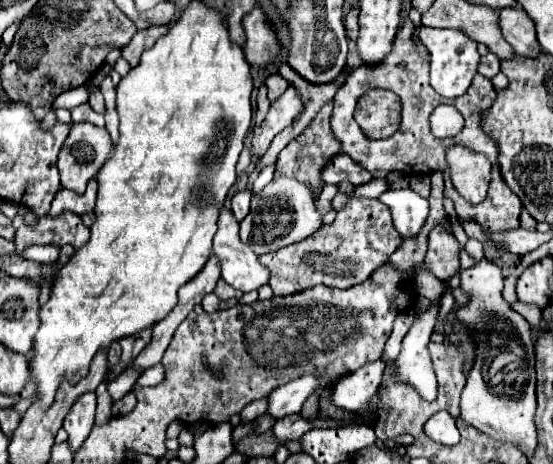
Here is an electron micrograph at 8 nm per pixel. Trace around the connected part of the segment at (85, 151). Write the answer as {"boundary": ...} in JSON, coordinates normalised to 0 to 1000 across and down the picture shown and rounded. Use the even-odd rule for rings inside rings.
{"boundary":[[[163,263],[130,267],[127,289],[116,302],[116,315],[105,336],[105,366],[108,366],[108,384],[112,384],[112,405],[123,405],[123,409],[148,418],[156,409],[159,388],[177,375],[184,353],[195,345],[199,328],[203,328],[203,306],[199,306],[199,289],[192,276],[177,276]]]}

